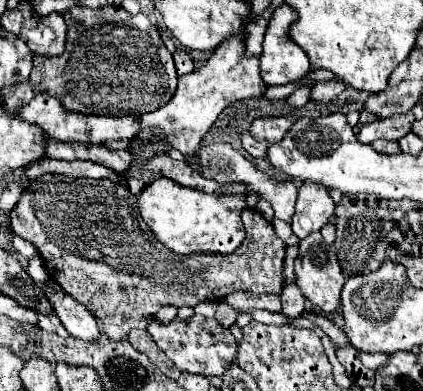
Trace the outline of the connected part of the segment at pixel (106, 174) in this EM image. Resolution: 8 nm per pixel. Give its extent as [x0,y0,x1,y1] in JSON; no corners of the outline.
[26,160,122,182]

